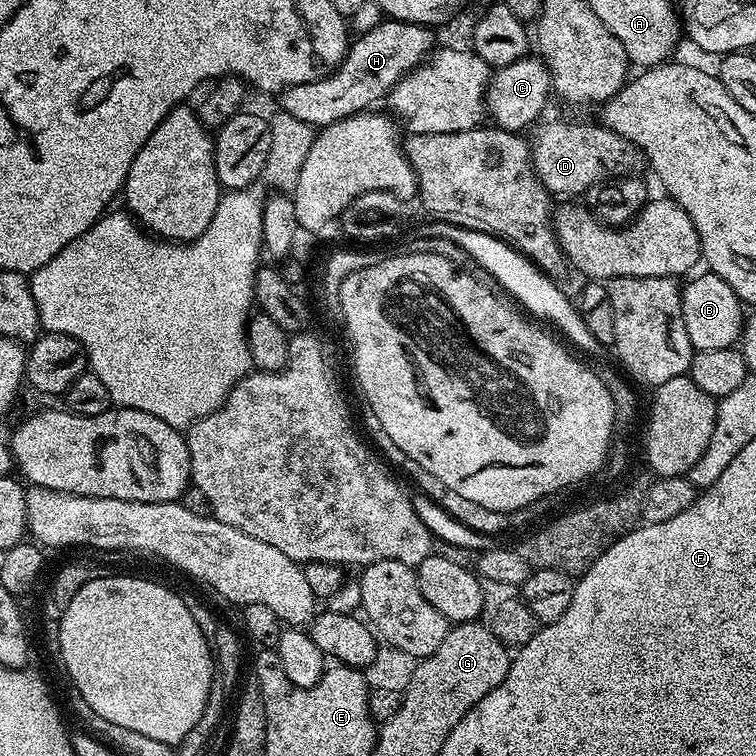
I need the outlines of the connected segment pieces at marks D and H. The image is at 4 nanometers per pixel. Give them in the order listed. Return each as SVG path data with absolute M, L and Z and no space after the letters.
M550 122L537 127L536 144L534 140L532 167L539 175L548 192L559 194L587 193L606 175L617 176L629 171L630 166L639 161L639 153L632 141L618 132L610 131L602 124L570 124Z
M381 19L370 30L359 33L349 43L343 62L328 76L314 82L302 82L279 93L279 111L293 115L301 122L319 130L342 118L369 111L375 100L383 101L389 89L399 82L411 68L424 63L433 51L431 27L411 24L405 20Z

